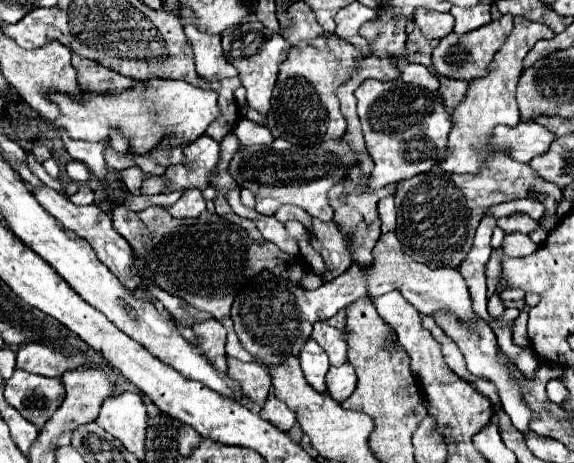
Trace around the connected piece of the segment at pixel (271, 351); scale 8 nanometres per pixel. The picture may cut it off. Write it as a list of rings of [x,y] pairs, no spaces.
[[[382,233],[376,241],[372,255],[374,265],[370,269],[352,265],[346,273],[336,277],[332,283],[318,287],[316,291],[302,289],[290,279],[264,273],[264,281],[258,281],[256,287],[248,293],[238,295],[232,305],[234,329],[246,351],[250,351],[256,357],[256,361],[264,365],[276,365],[280,363],[280,357],[298,355],[302,343],[310,339],[312,325],[316,321],[330,319],[340,309],[346,309],[350,301],[356,301],[360,297],[380,297],[392,289],[398,289],[422,315],[432,315],[434,311],[450,309],[462,321],[474,319],[476,313],[470,305],[468,285],[464,277],[458,273],[458,269],[430,269],[422,263],[414,263],[414,259],[410,259],[410,255],[402,251],[402,245],[398,243],[394,233]]]

